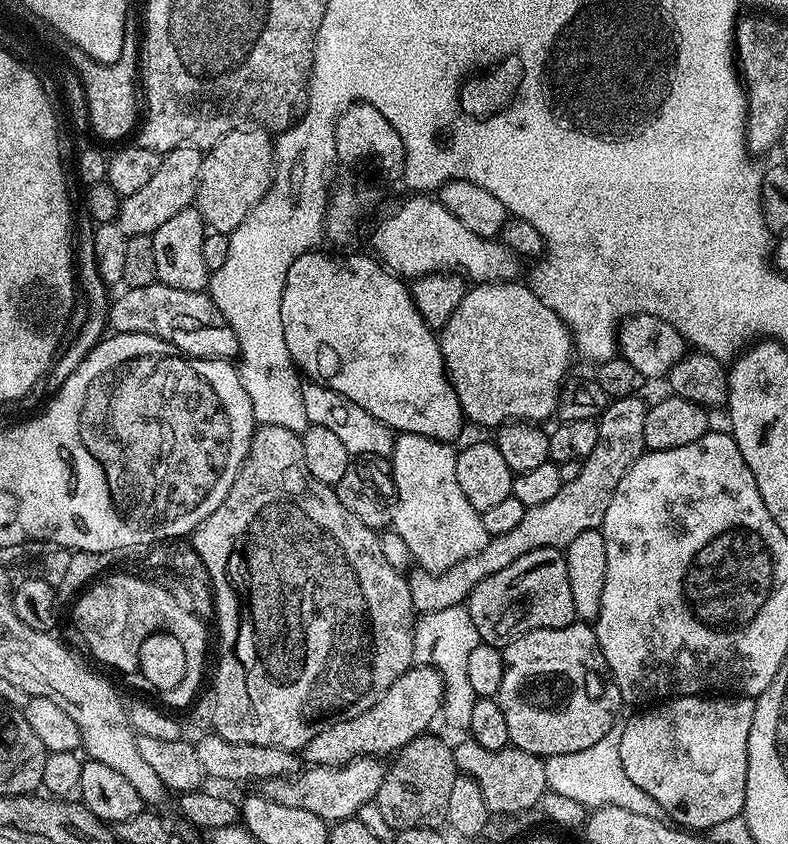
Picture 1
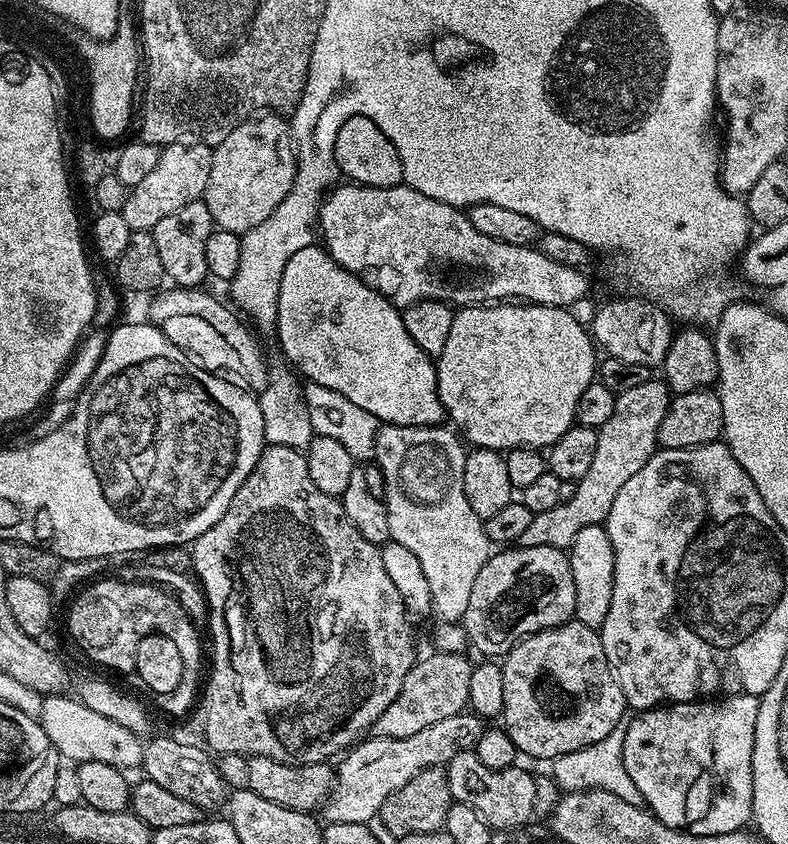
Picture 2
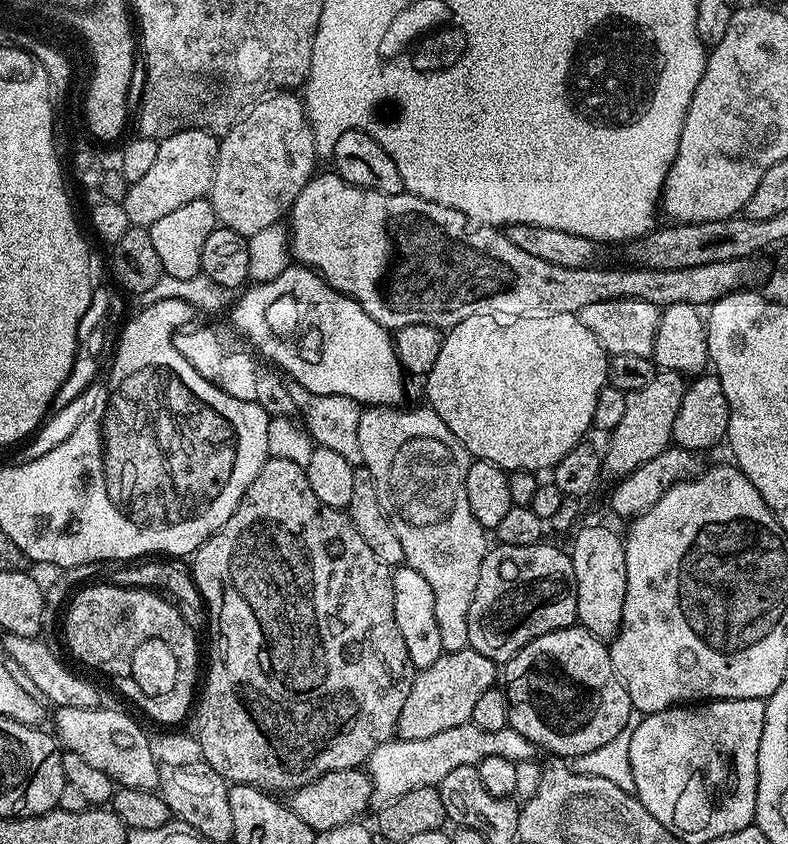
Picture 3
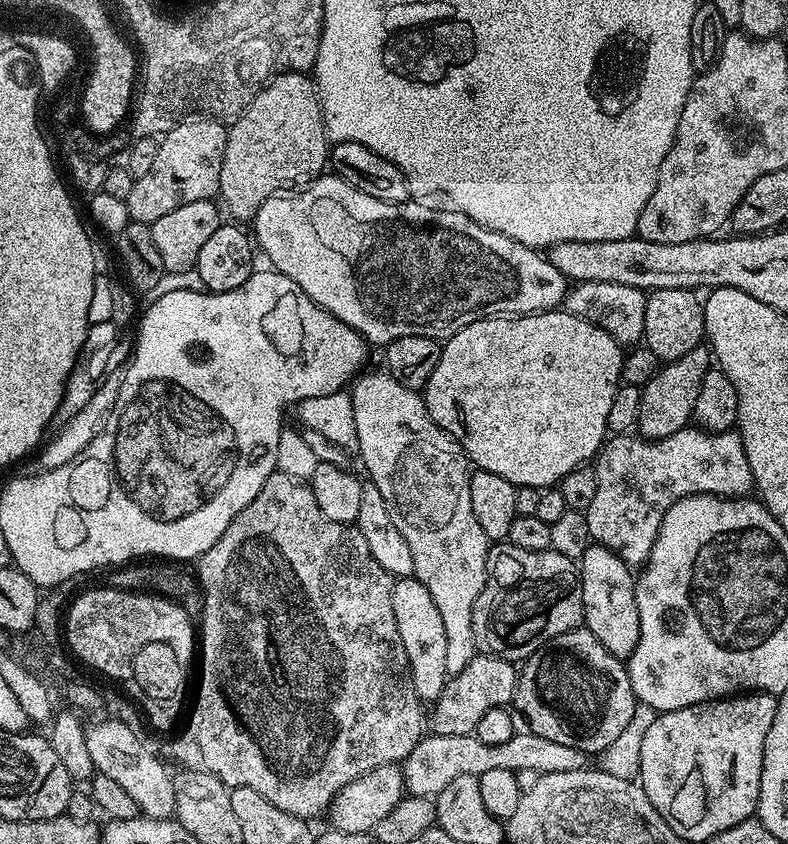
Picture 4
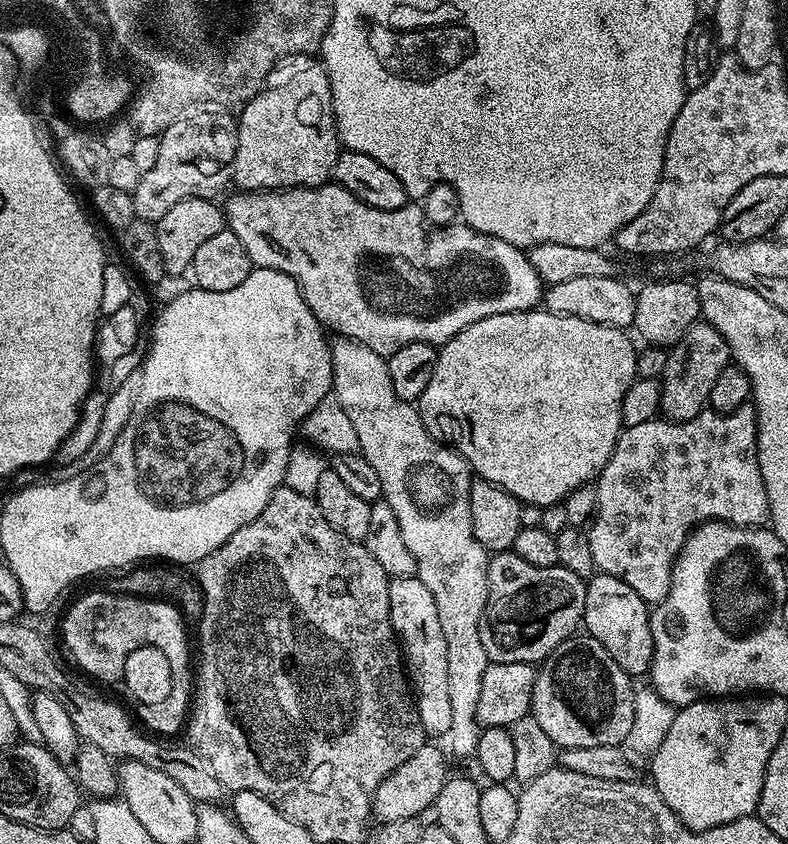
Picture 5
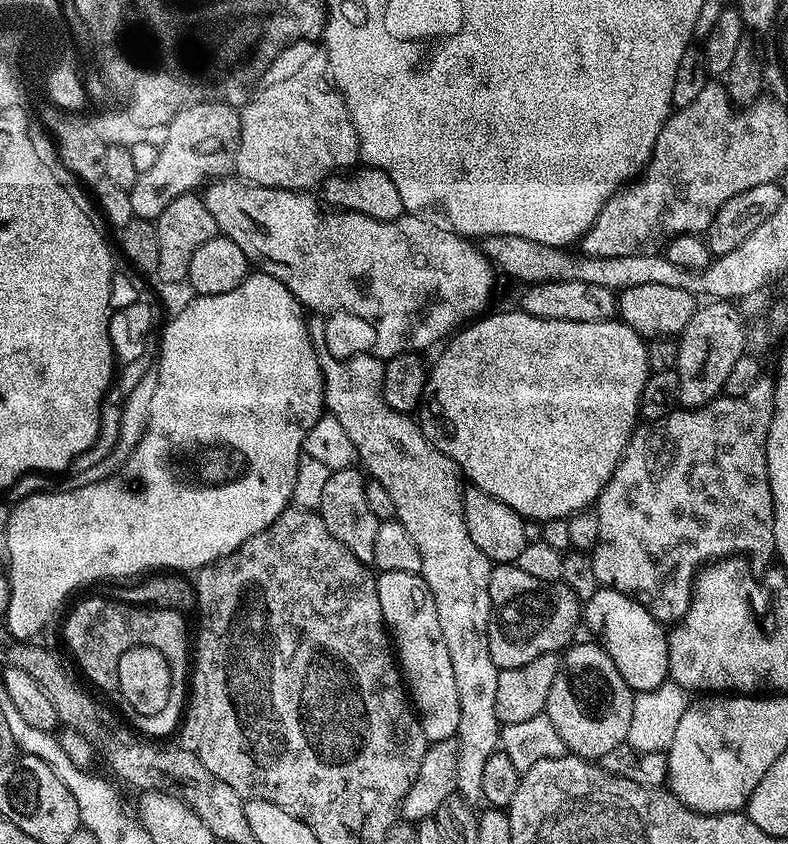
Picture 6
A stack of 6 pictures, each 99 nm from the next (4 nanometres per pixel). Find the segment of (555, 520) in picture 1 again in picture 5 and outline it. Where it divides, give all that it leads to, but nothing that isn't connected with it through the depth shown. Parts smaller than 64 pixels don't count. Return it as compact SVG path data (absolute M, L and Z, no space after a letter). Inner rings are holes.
M707 322L689 326L686 334L668 352L668 361L660 380L660 410L665 420L689 420L705 411L714 378L730 362L730 353L722 334Z

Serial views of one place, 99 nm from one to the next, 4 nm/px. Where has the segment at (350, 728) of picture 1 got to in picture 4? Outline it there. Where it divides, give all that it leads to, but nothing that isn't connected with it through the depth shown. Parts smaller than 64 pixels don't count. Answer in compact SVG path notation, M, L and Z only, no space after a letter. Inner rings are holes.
M478 654L458 675L451 677L444 685L442 694L434 702L436 708L430 712L430 728L435 735L475 733L482 714L491 708L502 708L512 704L512 695L516 692L518 668L513 661L503 660L500 656Z

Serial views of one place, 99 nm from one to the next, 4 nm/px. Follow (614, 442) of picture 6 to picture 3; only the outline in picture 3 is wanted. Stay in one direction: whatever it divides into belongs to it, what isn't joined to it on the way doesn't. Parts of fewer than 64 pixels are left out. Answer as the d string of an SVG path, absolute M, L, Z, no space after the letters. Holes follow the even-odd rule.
M554 314L553 316L539 316L538 318L512 318L505 322L494 316L471 316L462 322L458 322L453 328L447 329L444 337L442 350L438 350L438 362L428 372L427 403L450 426L454 438L462 442L468 455L477 459L485 460L491 464L497 464L505 472L531 472L540 474L540 471L551 470L559 460L566 458L574 446L578 446L587 436L588 428L593 427L594 408L598 406L598 396L608 384L608 353L605 352L602 342L594 338L594 334L580 320L576 314Z

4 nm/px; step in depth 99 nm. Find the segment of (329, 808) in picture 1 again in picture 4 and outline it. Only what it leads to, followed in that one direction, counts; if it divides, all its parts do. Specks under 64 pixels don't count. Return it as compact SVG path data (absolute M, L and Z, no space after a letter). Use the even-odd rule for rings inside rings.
M531 730L517 731L510 738L510 742L502 742L498 746L490 746L482 742L475 734L463 736L462 734L446 734L438 736L428 734L421 738L410 750L410 754L402 761L404 787L407 795L427 796L434 798L454 778L463 776L478 776L486 774L486 770L534 770L539 774L546 772L573 772L588 768L589 753L574 746L562 746L562 742L550 742L550 738L542 738Z

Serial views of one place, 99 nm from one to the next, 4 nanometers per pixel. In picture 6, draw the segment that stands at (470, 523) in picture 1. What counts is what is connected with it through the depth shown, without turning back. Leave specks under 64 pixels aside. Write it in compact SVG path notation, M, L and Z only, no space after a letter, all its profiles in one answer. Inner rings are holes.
M323 323L311 325L312 345L324 375L324 406L338 423L344 427L348 437L354 441L356 455L363 471L371 479L377 480L386 488L394 502L395 519L406 526L410 538L414 538L414 546L418 546L418 554L422 554L423 576L430 594L434 598L434 606L438 610L438 622L442 626L442 638L446 638L446 650L450 650L450 663L454 666L454 683L458 686L458 730L455 738L458 746L458 766L456 792L469 802L481 799L482 769L486 766L486 758L501 747L501 722L494 710L494 697L498 691L498 674L494 658L490 658L490 642L488 641L488 623L492 617L490 606L490 574L493 570L492 561L474 546L470 539L470 530L466 530L464 517L464 490L462 473L456 463L442 450L438 450L424 437L419 423L409 413L399 412L386 406L386 398L382 394L383 363L375 355L367 354L339 360L326 350L323 342Z

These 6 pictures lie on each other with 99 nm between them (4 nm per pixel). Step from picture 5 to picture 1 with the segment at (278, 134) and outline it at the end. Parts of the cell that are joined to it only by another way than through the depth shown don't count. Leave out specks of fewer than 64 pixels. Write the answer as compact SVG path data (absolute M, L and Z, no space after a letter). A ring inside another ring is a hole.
M242 128L226 134L218 143L204 152L202 178L194 204L199 208L205 225L211 231L231 234L262 202L272 184L274 167L274 140L262 128Z

